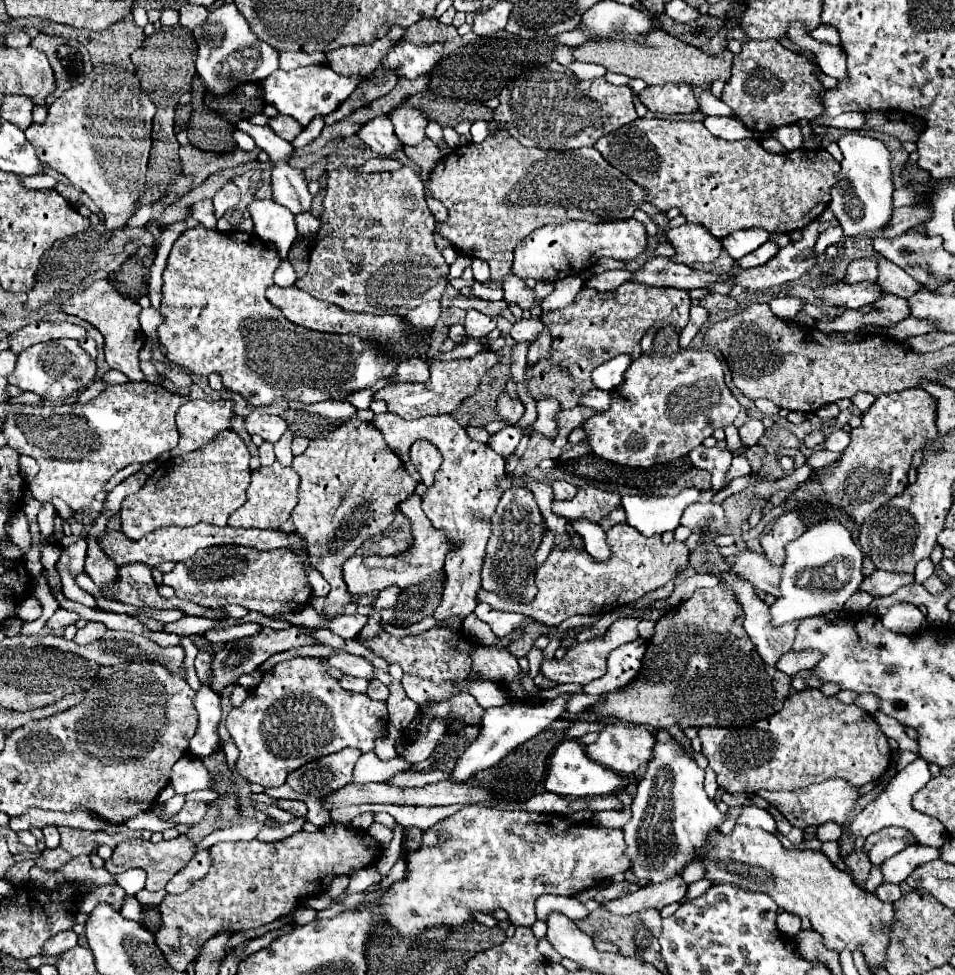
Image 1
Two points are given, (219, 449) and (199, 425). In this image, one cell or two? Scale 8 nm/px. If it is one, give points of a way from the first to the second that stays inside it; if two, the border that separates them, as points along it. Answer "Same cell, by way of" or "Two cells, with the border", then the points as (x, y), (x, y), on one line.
Two cells, with the border (172, 458), (195, 452), (207, 446), (207, 443), (212, 443), (220, 432), (230, 429)

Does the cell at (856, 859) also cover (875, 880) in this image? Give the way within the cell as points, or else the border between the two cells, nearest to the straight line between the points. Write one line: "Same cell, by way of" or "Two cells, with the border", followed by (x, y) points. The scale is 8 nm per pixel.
Two cells, with the border (865, 887), (868, 874), (871, 870), (871, 863)

